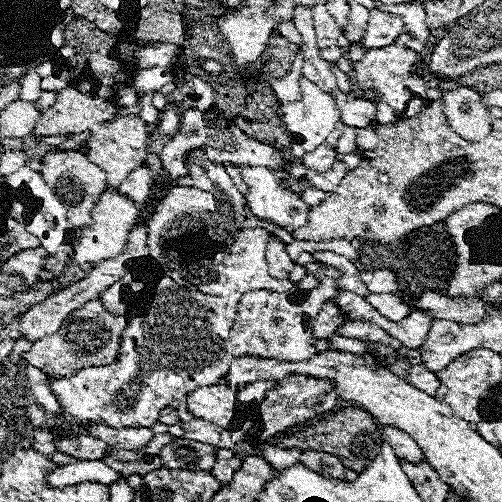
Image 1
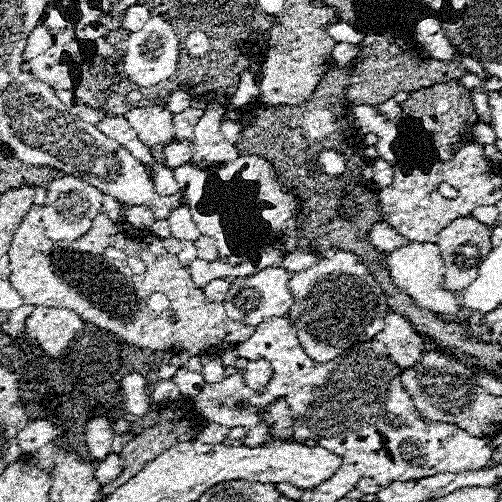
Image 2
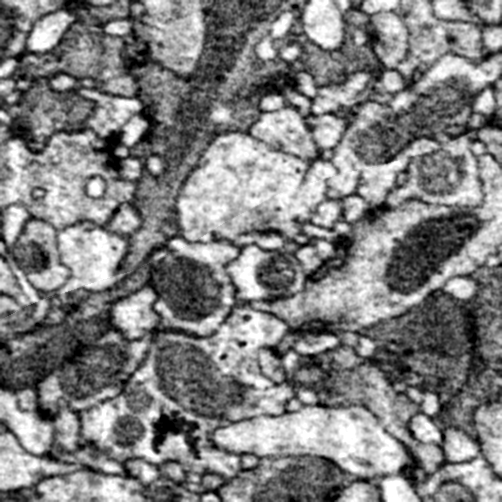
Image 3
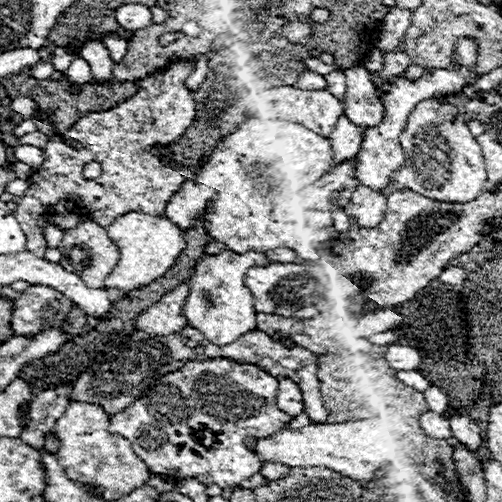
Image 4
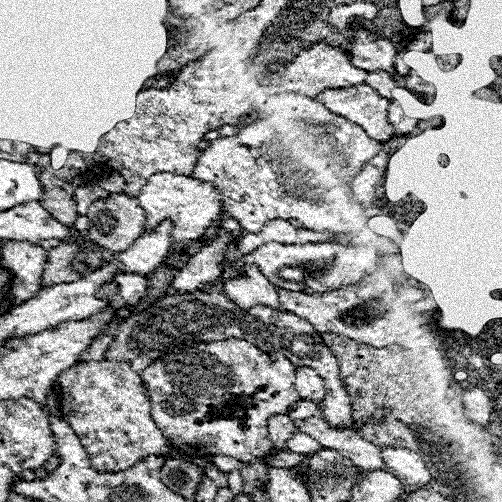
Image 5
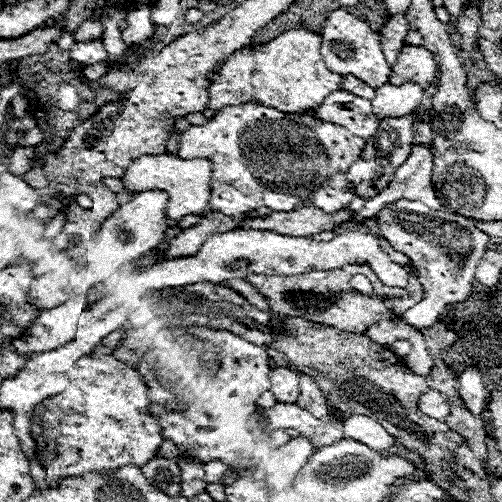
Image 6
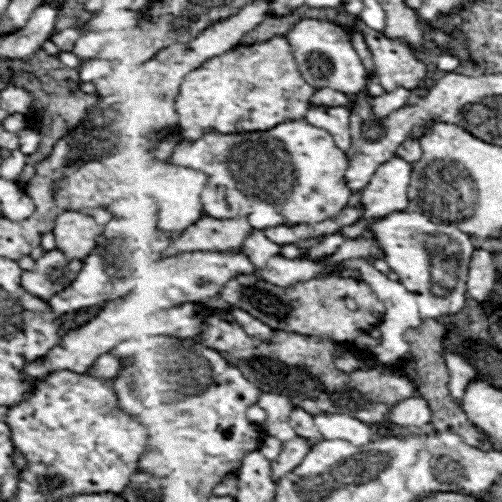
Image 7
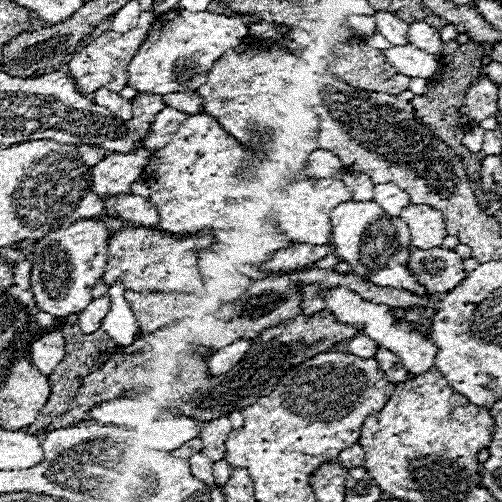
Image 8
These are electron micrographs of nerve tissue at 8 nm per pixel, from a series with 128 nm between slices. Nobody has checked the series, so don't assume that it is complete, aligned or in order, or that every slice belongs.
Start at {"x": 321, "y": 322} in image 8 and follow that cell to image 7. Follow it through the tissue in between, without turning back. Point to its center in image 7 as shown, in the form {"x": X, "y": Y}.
{"x": 304, "y": 367}

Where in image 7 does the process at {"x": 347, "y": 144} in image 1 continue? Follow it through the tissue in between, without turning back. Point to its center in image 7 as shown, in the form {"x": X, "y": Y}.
{"x": 383, "y": 105}

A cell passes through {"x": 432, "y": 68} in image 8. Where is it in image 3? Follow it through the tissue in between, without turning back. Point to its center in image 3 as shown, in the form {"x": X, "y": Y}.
{"x": 116, "y": 28}

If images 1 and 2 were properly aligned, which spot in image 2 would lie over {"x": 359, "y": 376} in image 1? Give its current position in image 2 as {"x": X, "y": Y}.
{"x": 174, "y": 472}

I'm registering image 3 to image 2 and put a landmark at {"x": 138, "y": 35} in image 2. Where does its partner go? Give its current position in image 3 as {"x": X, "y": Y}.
{"x": 343, "y": 12}

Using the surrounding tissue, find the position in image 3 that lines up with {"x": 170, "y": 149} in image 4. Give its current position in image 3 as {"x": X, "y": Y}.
{"x": 144, "y": 160}

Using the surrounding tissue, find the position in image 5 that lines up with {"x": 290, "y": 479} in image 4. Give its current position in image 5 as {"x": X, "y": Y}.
{"x": 305, "y": 454}

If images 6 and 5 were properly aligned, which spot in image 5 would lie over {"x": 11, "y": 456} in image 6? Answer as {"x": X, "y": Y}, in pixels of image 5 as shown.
{"x": 28, "y": 422}

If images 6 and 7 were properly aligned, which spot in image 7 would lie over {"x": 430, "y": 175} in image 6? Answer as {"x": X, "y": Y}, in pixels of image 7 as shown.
{"x": 412, "y": 182}

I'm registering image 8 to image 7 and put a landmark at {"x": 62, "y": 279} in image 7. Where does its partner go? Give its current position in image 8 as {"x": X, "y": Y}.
{"x": 437, "y": 279}

